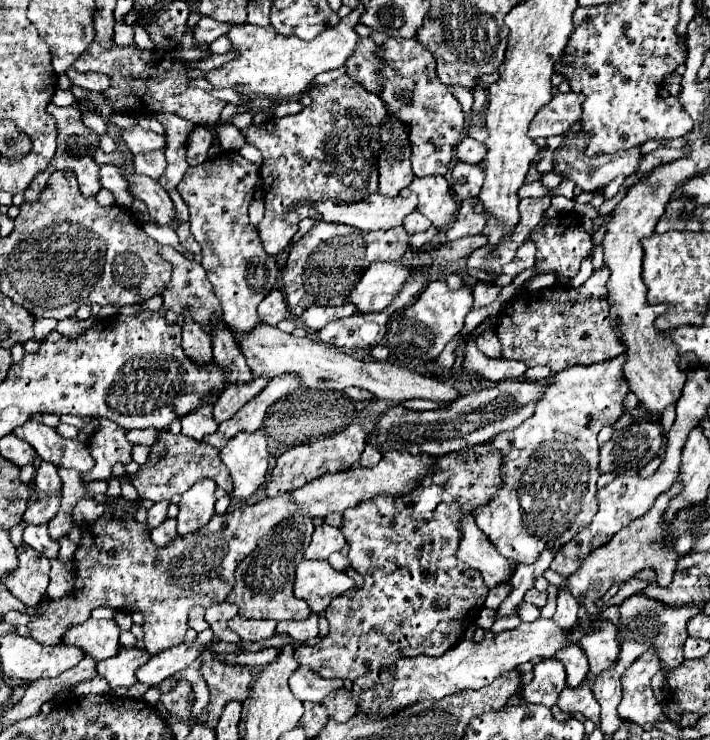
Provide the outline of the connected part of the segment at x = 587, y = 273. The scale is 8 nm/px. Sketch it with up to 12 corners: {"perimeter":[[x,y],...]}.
{"perimeter":[[588,257],[581,263],[578,274],[569,280],[569,286],[581,286],[593,274]]}

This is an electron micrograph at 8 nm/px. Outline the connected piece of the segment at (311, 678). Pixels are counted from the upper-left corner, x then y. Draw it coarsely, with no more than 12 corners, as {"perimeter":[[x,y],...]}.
{"perimeter":[[301,666],[289,686],[301,702],[323,702],[343,688],[339,678],[327,680]]}

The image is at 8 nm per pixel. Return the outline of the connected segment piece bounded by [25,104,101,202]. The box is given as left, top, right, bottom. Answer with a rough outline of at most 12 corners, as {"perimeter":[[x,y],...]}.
{"perimeter":[[47,106],[57,122],[57,154],[25,192],[33,202],[55,168],[77,174],[83,196],[101,190],[91,154],[99,136],[77,106]]}

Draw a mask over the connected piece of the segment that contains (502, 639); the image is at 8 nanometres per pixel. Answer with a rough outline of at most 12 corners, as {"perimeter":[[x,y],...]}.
{"perimeter":[[539,618],[461,640],[439,658],[399,658],[353,682],[357,712],[479,690],[575,644]]}

